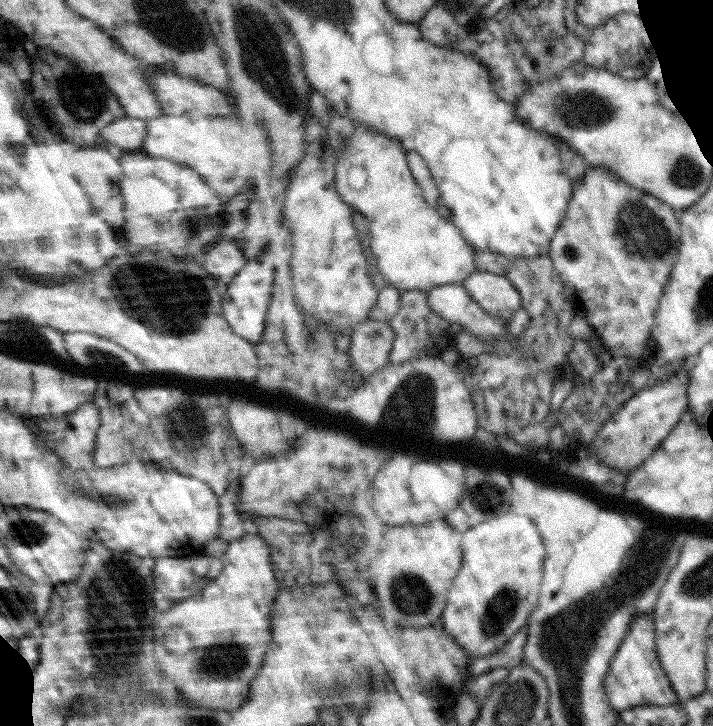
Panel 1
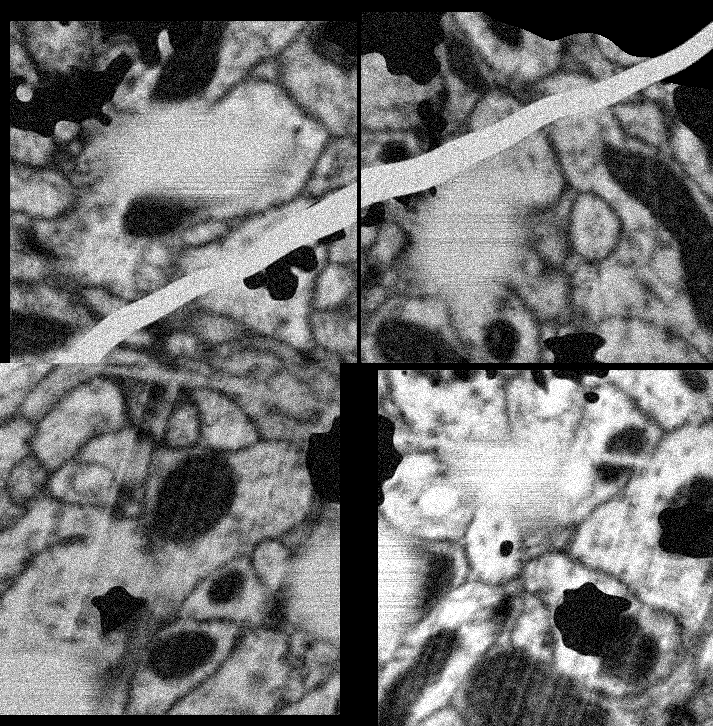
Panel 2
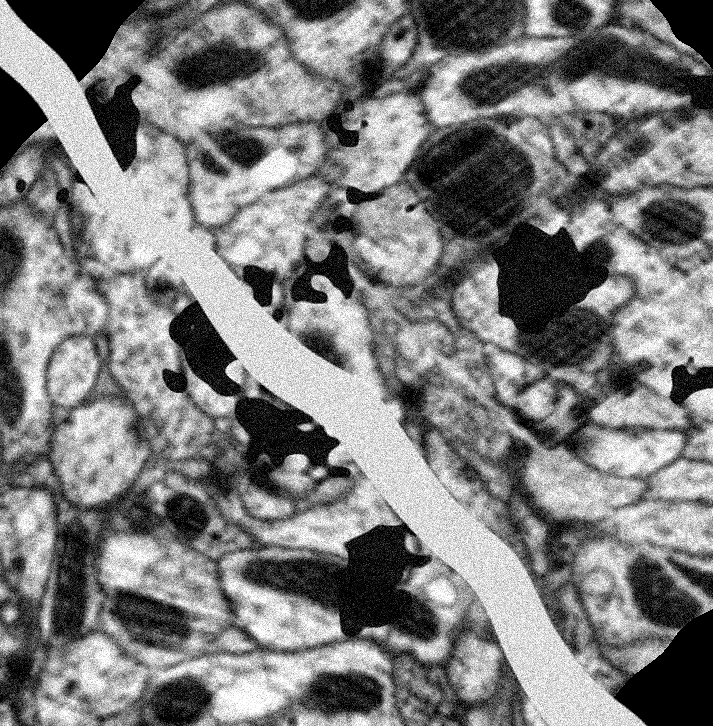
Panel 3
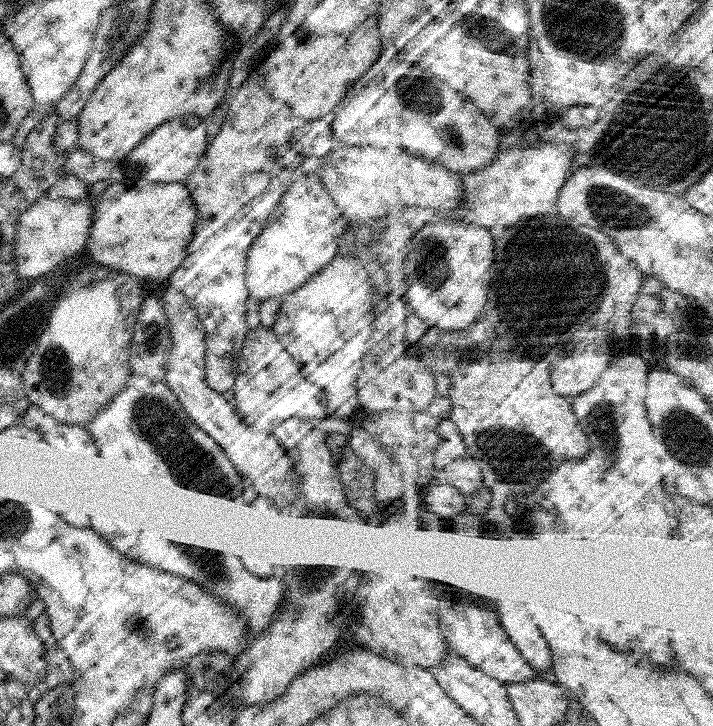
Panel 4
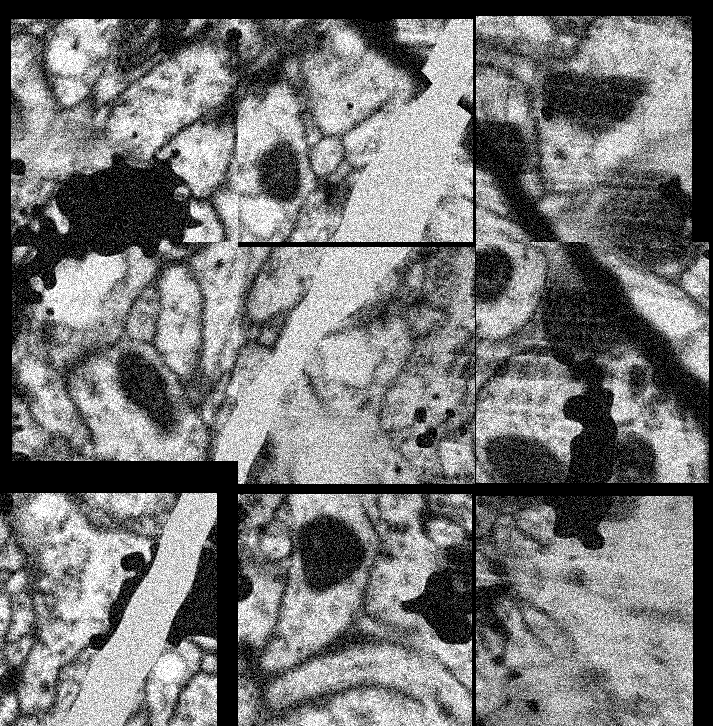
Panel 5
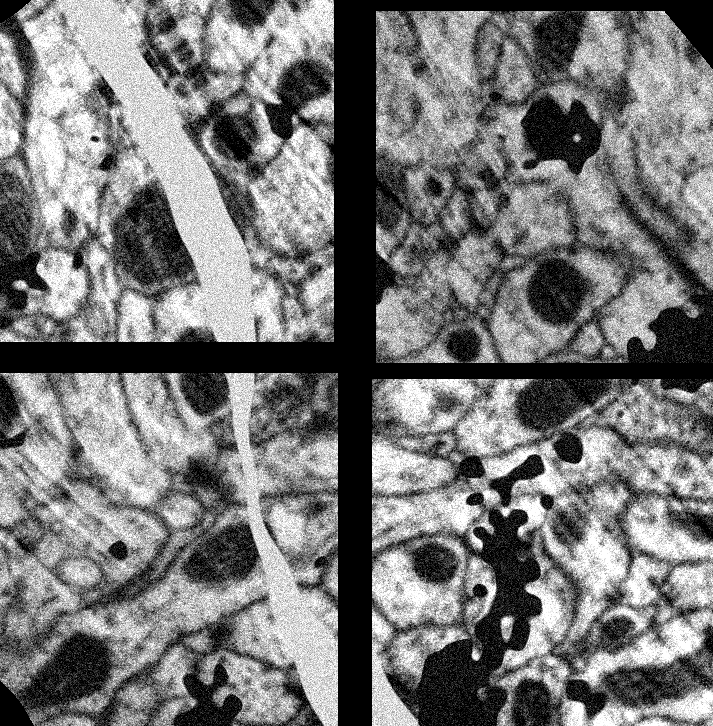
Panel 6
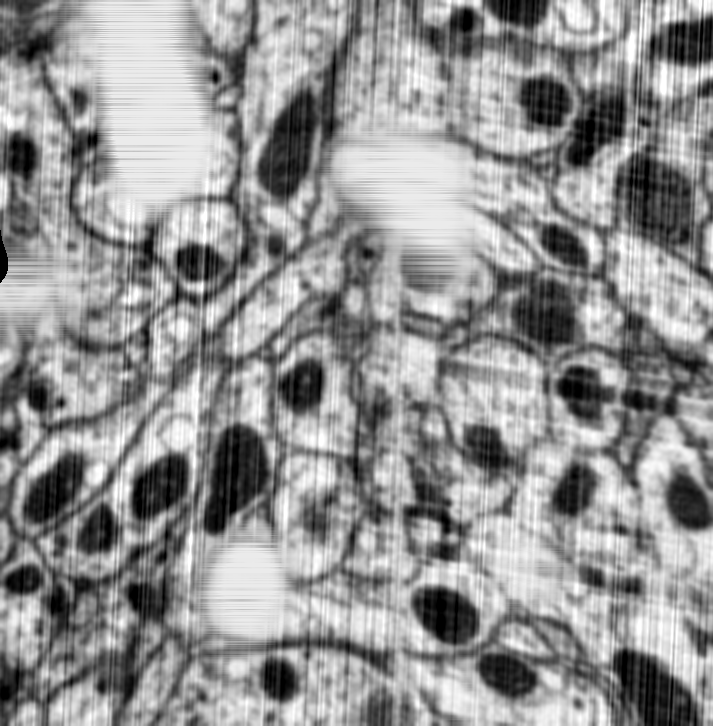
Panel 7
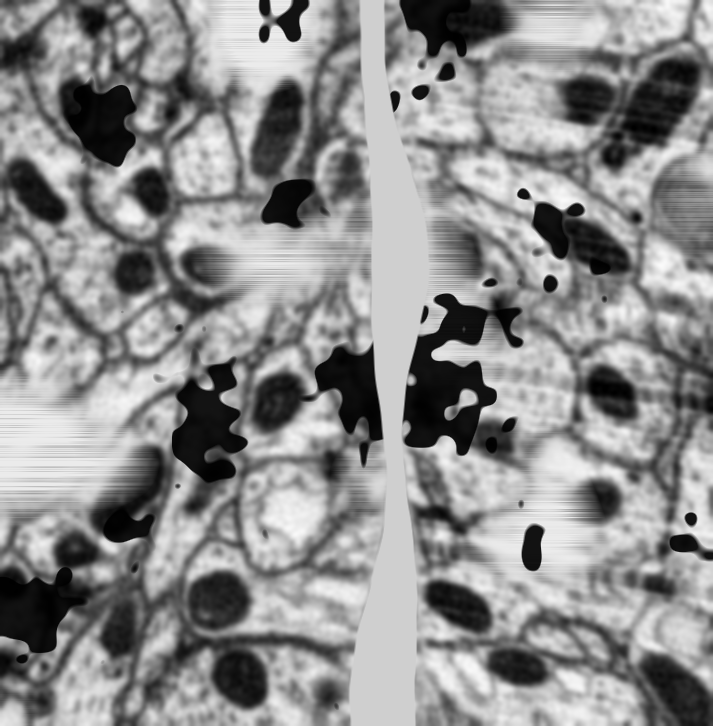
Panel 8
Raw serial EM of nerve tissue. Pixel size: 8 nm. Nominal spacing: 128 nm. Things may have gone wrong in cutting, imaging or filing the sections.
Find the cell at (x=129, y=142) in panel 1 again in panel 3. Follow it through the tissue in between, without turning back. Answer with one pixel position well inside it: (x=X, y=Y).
(x=711, y=441)

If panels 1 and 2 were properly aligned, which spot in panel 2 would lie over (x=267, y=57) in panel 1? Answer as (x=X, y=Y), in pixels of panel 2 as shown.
(x=37, y=332)

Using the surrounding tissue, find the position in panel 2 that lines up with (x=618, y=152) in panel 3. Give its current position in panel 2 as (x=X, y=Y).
(x=264, y=679)

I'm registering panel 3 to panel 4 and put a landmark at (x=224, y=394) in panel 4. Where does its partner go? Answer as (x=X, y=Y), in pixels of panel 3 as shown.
(x=279, y=510)

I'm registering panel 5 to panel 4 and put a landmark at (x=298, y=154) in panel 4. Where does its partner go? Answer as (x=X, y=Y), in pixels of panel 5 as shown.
(x=301, y=173)

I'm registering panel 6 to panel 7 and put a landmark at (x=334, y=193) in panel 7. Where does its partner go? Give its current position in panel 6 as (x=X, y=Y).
(x=213, y=500)

